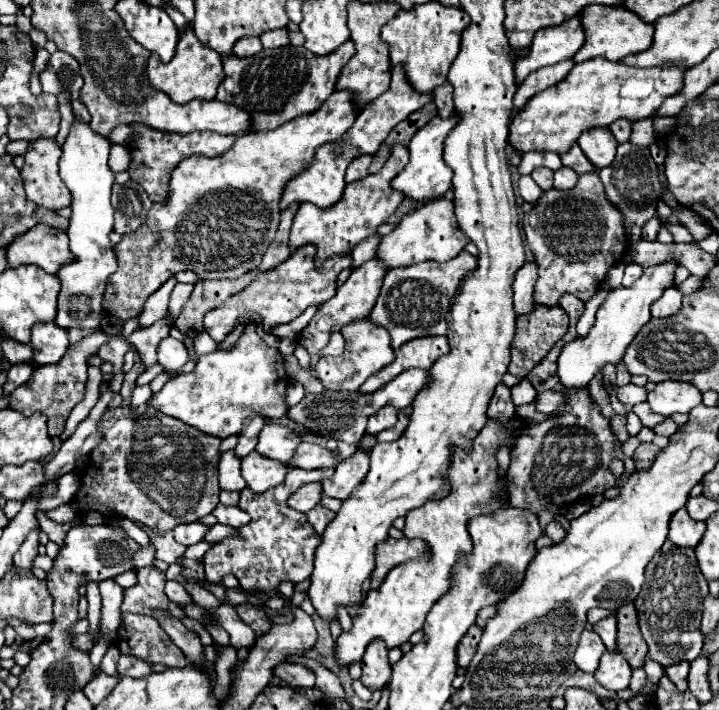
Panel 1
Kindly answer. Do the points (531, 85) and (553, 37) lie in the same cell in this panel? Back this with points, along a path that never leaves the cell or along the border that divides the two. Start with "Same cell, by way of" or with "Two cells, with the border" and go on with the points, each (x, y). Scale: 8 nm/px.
Two cells, with the border (517, 87), (520, 87), (520, 84), (523, 84), (524, 80), (532, 72), (540, 68), (548, 67), (564, 60), (574, 59)

